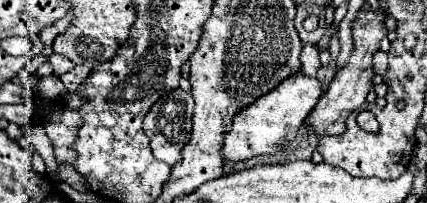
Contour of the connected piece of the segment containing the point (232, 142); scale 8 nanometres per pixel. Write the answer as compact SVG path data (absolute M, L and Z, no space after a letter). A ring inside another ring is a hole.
M297 72L297 76L289 76L285 84L279 84L269 96L261 96L257 104L251 104L245 108L245 112L237 114L237 120L231 124L231 132L225 134L225 146L223 156L227 162L237 160L249 160L259 154L275 154L279 148L289 144L297 130L301 128L307 114L313 110L317 100L321 98L321 82L313 76Z

